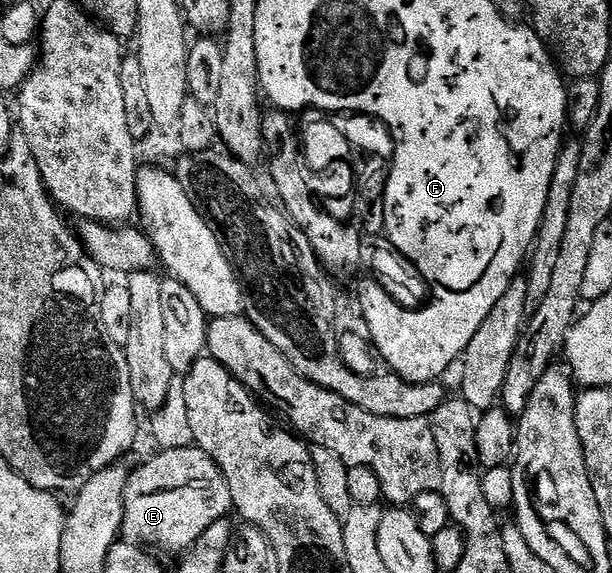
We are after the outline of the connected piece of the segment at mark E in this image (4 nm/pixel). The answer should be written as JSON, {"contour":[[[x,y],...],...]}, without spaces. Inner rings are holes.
{"contour":[[[193,446],[161,450],[129,475],[121,534],[124,541],[181,556],[215,520],[226,517],[232,510],[231,488],[211,456]]]}

